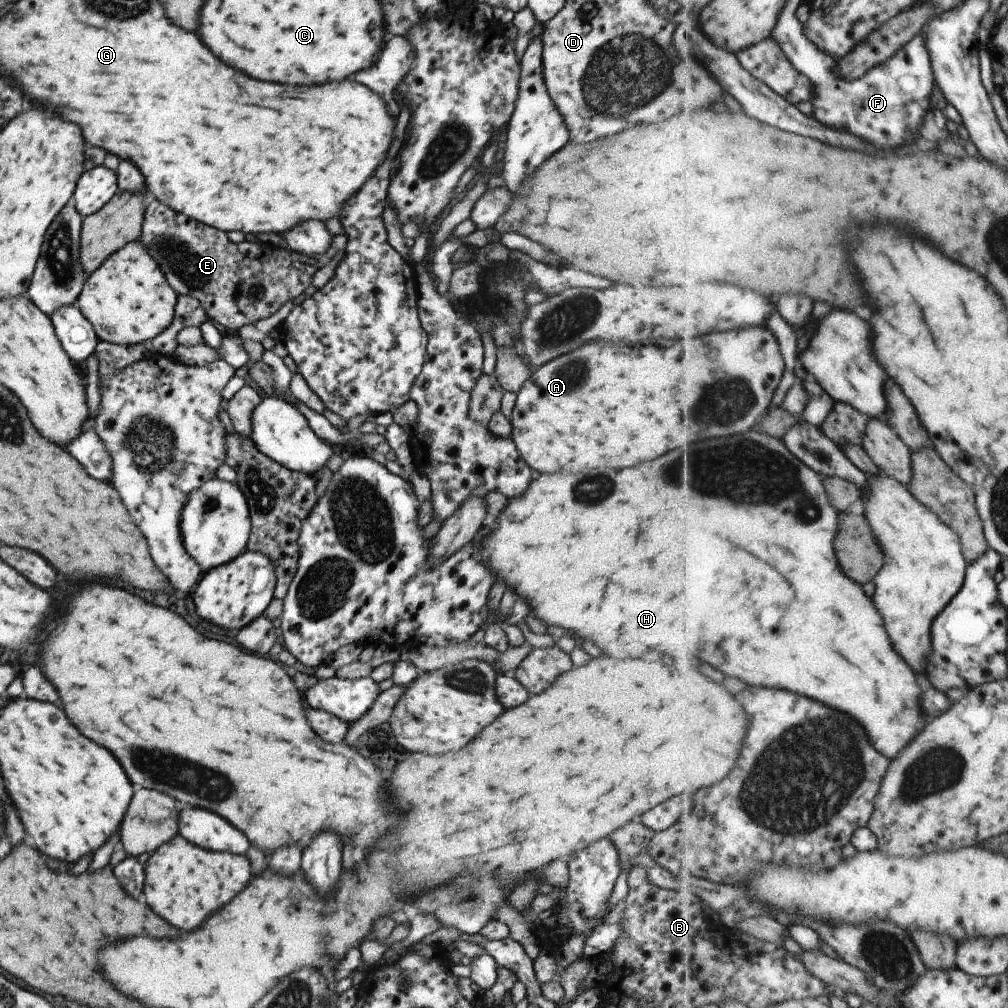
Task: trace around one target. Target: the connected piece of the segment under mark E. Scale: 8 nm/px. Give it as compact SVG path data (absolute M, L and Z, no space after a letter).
M154 199L144 209L137 240L153 257L173 292L196 298L207 320L217 322L225 330L237 330L271 316L285 301L301 294L310 285L315 270L330 261L347 242L343 233L333 235L322 253L305 256L289 248L246 239L232 243L225 233L187 218Z

